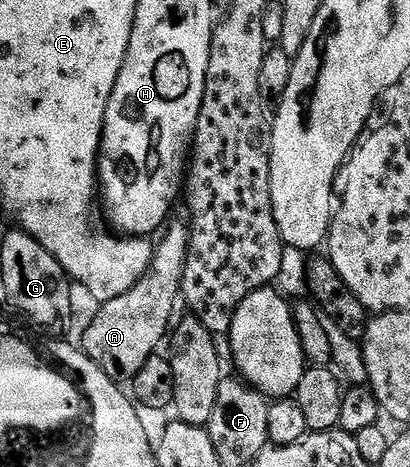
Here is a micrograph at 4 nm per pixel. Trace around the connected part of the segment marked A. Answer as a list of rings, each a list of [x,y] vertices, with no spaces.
[[[170,221],[162,234],[160,242],[154,245],[152,262],[141,280],[125,294],[120,294],[119,297],[114,297],[111,301],[100,305],[97,308],[98,312],[93,316],[93,321],[86,326],[85,333],[82,334],[81,340],[79,339],[79,346],[91,358],[91,362],[95,362],[95,366],[99,366],[99,370],[103,370],[103,374],[107,374],[107,378],[125,384],[132,383],[135,374],[143,368],[143,363],[149,356],[156,353],[158,349],[156,347],[164,334],[165,338],[168,333],[171,314],[180,299],[183,266],[186,262],[186,250],[189,245],[188,225],[184,221]]]

